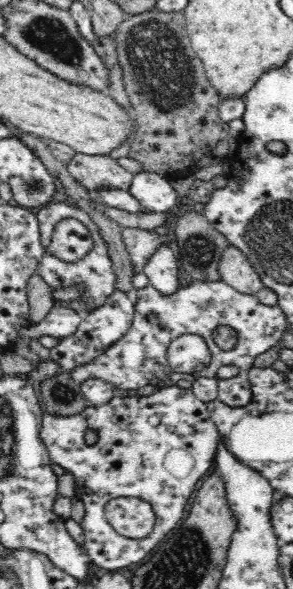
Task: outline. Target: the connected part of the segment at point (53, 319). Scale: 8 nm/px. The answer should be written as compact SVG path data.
M55 305L45 319L30 327L21 327L17 331L17 336L18 338L37 338L41 335L49 335L56 338L66 338L77 331L81 322L81 317L77 311L68 306Z

